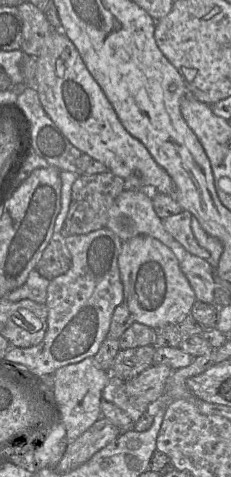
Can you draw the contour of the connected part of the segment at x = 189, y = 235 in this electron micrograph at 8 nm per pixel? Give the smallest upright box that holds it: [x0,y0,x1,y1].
[162,210,210,260]

